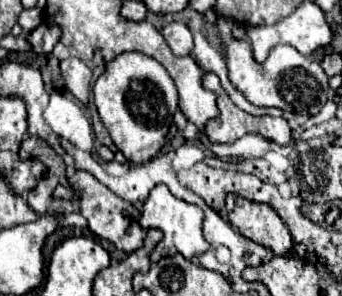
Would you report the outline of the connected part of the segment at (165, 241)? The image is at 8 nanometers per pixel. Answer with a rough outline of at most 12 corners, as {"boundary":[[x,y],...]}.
{"boundary":[[154,186],[138,220],[164,238],[152,262],[204,254],[202,208]]}

